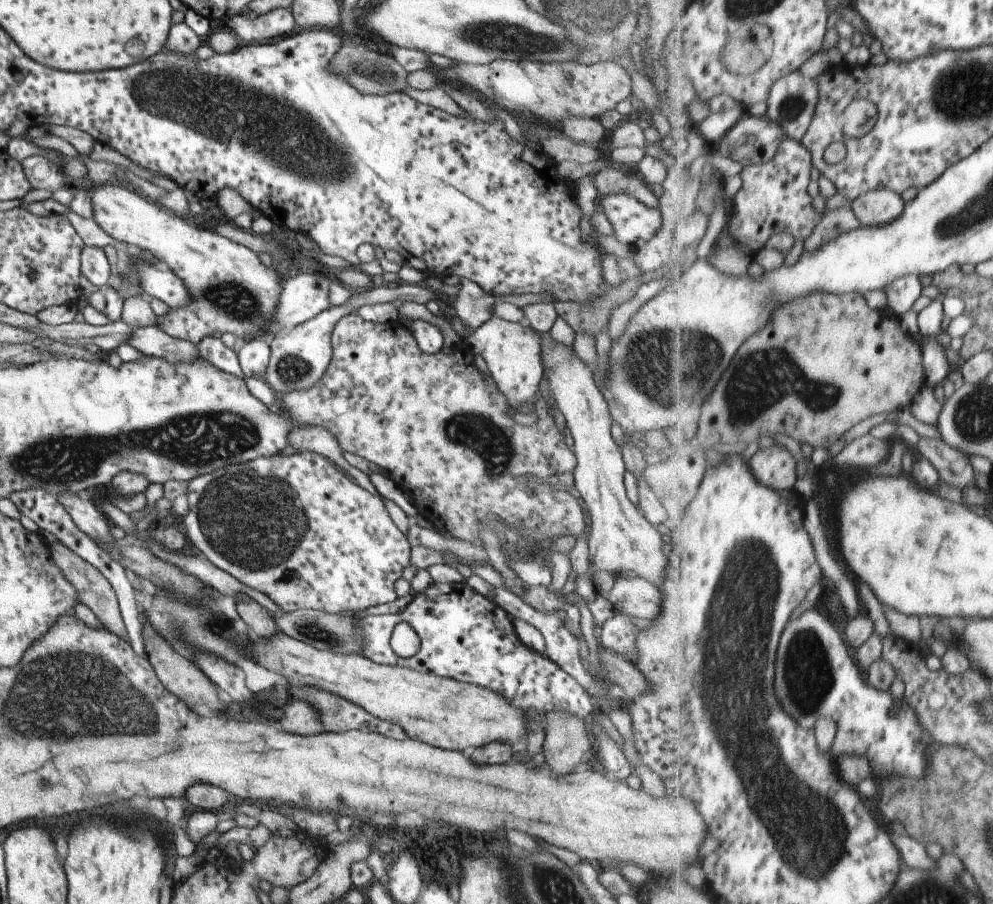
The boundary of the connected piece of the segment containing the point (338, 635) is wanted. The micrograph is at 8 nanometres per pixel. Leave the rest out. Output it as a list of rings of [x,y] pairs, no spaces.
[[[298,609],[297,611],[290,611],[289,613],[280,612],[275,614],[274,622],[279,630],[312,645],[317,649],[328,649],[334,652],[341,653],[356,653],[361,655],[361,644],[363,641],[357,632],[355,624],[357,621],[352,617],[341,616],[341,614],[325,613],[316,609]]]

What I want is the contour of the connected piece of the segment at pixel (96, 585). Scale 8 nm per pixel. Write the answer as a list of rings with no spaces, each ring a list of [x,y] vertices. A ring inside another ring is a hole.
[[[60,541],[50,544],[50,551],[57,565],[62,569],[67,581],[75,586],[79,600],[84,603],[101,620],[104,628],[111,633],[116,633],[124,640],[127,638],[127,630],[119,609],[119,602],[110,581],[92,564],[81,556],[78,556],[71,548]]]

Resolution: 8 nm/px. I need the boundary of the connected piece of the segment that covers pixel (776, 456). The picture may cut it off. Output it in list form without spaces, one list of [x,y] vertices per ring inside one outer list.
[[[780,445],[759,449],[750,466],[762,484],[774,489],[790,491],[798,482],[798,460]]]

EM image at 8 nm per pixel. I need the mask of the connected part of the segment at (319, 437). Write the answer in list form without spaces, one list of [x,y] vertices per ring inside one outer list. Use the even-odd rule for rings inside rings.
[[[294,424],[289,430],[288,440],[289,444],[296,448],[296,450],[318,453],[330,459],[342,471],[352,476],[358,485],[371,494],[374,494],[374,496],[380,496],[385,501],[384,497],[372,484],[369,475],[350,465],[342,457],[343,450],[340,448],[337,438],[326,427],[318,425],[309,427]]]

